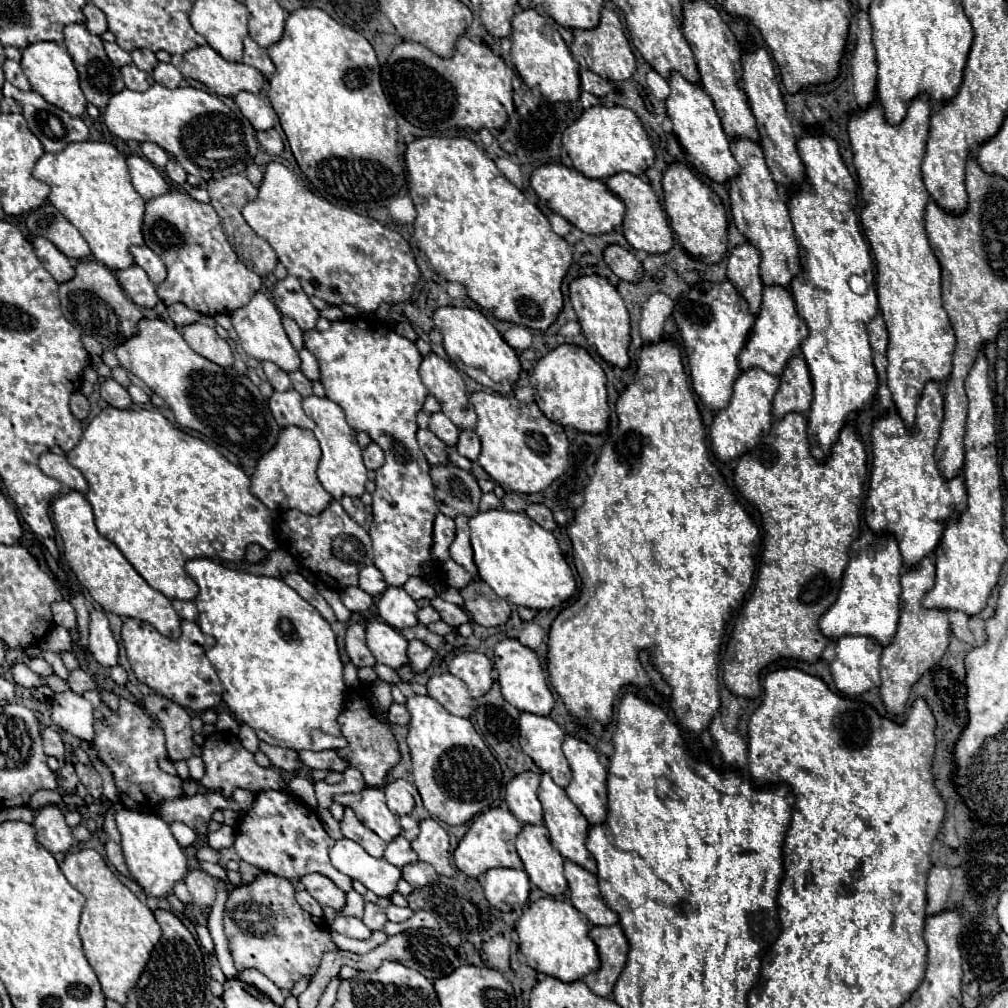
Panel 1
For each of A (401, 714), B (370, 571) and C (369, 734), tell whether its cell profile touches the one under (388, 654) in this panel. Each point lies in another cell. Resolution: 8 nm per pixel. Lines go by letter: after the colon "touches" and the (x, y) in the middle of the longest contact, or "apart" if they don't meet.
A: apart
B: apart
C: apart

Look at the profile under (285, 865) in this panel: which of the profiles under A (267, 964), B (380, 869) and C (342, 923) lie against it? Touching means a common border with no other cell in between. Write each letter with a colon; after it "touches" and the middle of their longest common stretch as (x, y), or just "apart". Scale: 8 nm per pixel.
A: touches (278, 874)
B: touches (334, 865)
C: apart

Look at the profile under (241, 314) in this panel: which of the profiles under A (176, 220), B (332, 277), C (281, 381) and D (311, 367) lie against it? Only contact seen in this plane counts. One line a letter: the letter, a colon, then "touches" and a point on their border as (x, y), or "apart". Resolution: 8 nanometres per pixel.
A: touches (246, 303)
B: apart
C: touches (276, 364)
D: touches (300, 358)

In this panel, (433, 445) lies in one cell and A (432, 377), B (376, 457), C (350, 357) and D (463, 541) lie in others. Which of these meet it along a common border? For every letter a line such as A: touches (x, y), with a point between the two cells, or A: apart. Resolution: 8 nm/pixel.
A: apart
B: apart
C: touches (420, 448)
D: apart

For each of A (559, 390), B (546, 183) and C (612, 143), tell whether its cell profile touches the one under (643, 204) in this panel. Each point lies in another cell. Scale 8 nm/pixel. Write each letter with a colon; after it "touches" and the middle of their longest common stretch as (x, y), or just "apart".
A: apart
B: touches (618, 198)
C: touches (623, 171)

